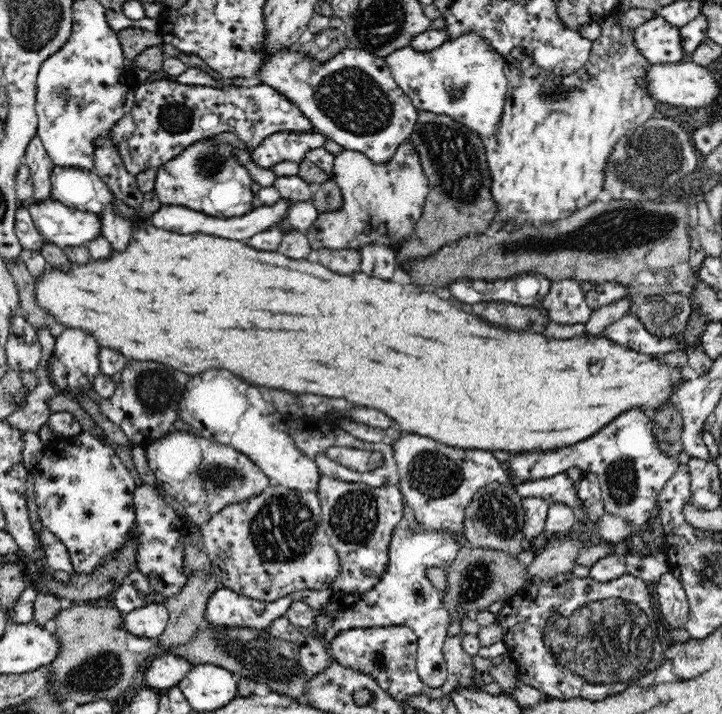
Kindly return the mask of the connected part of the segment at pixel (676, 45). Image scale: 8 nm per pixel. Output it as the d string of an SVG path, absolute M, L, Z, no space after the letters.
M662 15L646 20L633 30L634 44L651 64L670 64L682 60L683 46L679 28Z

